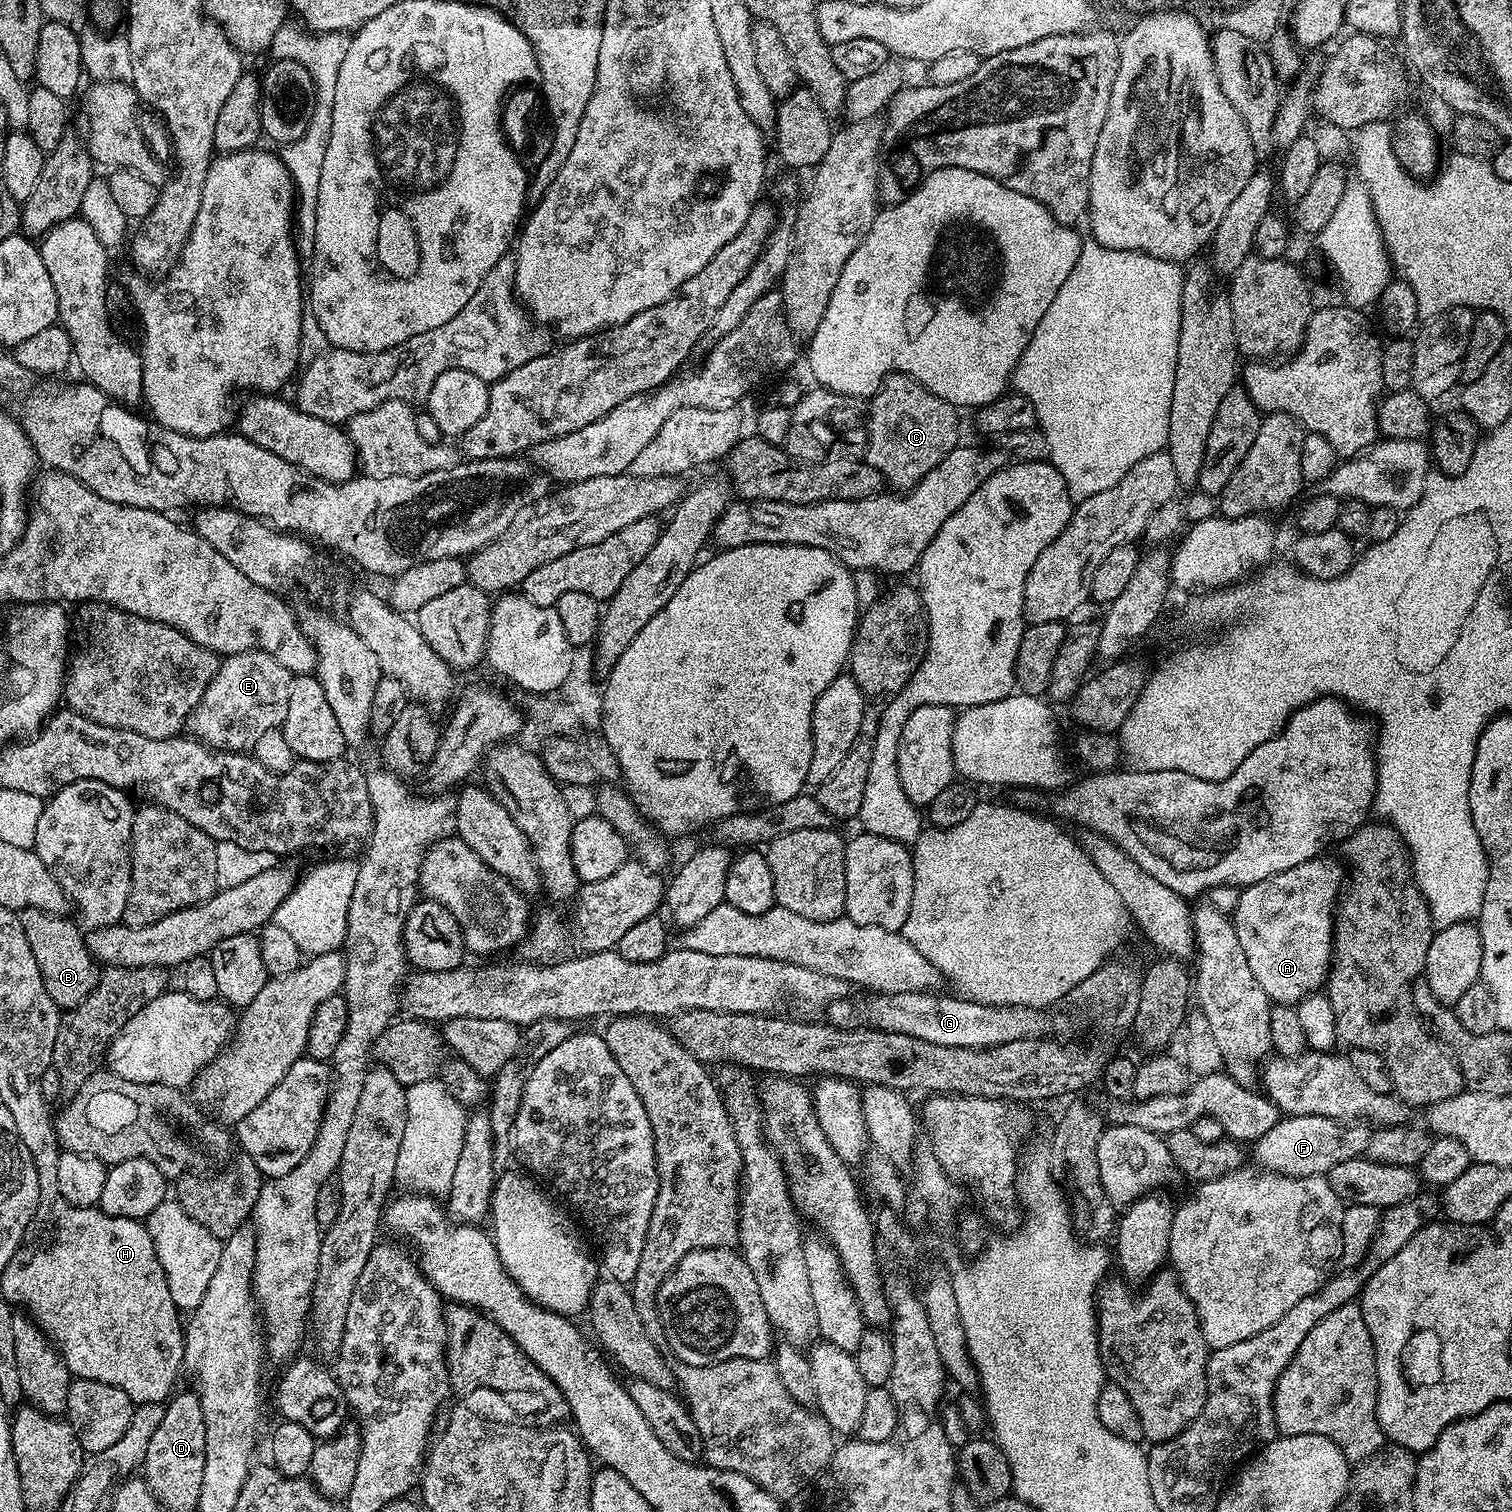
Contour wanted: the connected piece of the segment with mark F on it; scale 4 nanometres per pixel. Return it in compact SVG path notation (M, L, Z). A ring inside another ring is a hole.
M1284 1116L1251 1145L1257 1169L1283 1176L1324 1176L1338 1162L1363 1157L1368 1150L1370 1128L1364 1122L1341 1122L1321 1116Z

